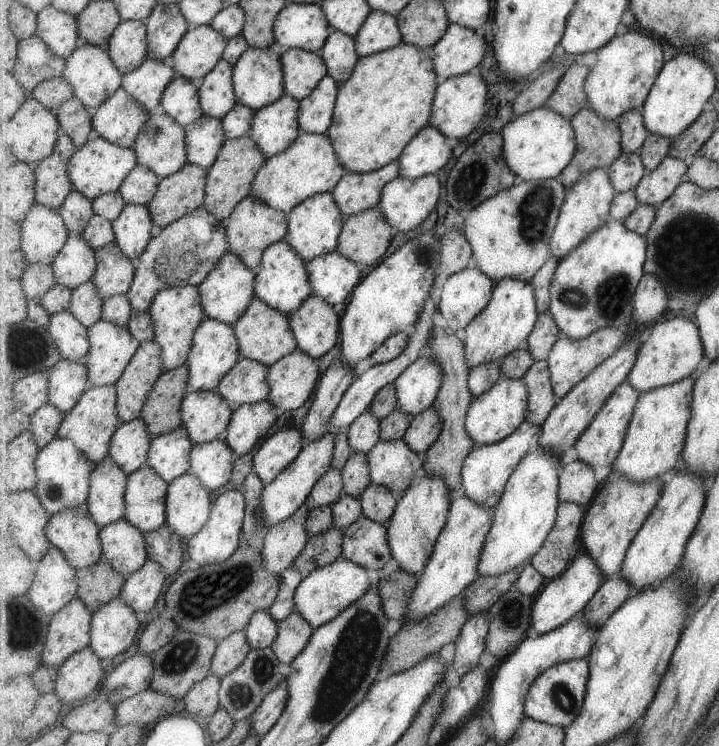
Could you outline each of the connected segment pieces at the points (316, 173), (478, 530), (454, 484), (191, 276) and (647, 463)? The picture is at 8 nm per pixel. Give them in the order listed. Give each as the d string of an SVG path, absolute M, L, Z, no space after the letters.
M301 132L285 152L266 160L254 180L251 195L289 214L296 206L316 194L332 193L347 173L329 132Z
M465 494L453 500L444 531L439 535L433 556L427 563L416 591L410 598L407 621L412 621L413 617L424 619L424 616L443 608L447 603L458 600L466 588L480 576L479 559L494 524L494 510L495 508L488 509Z
M434 328L432 340L427 346L432 350L432 357L440 365L443 373L443 382L438 392L434 407L443 421L443 428L439 438L422 455L424 458L424 468L427 477L437 477L443 479L449 490L462 486L462 468L467 457L477 448L477 444L466 429L466 418L474 404L474 394L468 384L470 378L470 366L466 359L466 348L464 341L455 333L447 334L441 328Z
M201 206L166 226L151 239L145 252L134 260L135 278L126 295L135 311L148 312L158 292L173 286L182 286L183 283L199 286L229 252L230 240L226 222Z
M687 377L679 382L642 393L634 410L623 448L614 462L612 475L619 474L637 482L667 477L681 466L696 380Z

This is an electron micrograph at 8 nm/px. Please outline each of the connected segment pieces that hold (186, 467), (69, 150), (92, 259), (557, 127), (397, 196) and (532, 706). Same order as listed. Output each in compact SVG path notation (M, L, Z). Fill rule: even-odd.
M185 427L153 438L150 458L146 462L169 484L192 470L191 453L196 444Z
M61 133L55 152L34 165L37 174L37 202L61 210L66 198L75 190L68 165L77 149L74 139Z
M71 235L63 250L53 261L55 276L59 285L72 289L91 281L98 270L96 250L82 235Z
M546 106L532 110L522 117L513 118L503 127L501 133L504 138L505 160L520 181L560 178L560 174L571 164L578 150L572 121Z
M437 174L410 179L399 177L386 184L379 208L401 232L421 226L441 200L441 180Z
M587 658L575 659L561 663L540 674L533 685L526 702L526 715L535 720L557 725L564 729L569 728L582 713L588 682L590 680L590 662Z

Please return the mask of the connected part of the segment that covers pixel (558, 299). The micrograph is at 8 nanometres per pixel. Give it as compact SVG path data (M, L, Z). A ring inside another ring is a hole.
M610 217L607 224L587 237L569 258L560 261L551 285L550 314L562 334L586 339L605 327L632 325L633 297L646 274L648 240Z

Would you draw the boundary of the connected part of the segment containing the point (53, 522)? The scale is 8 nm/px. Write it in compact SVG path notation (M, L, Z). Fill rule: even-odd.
M87 506L51 515L46 528L54 547L63 550L77 570L103 560L101 532Z

